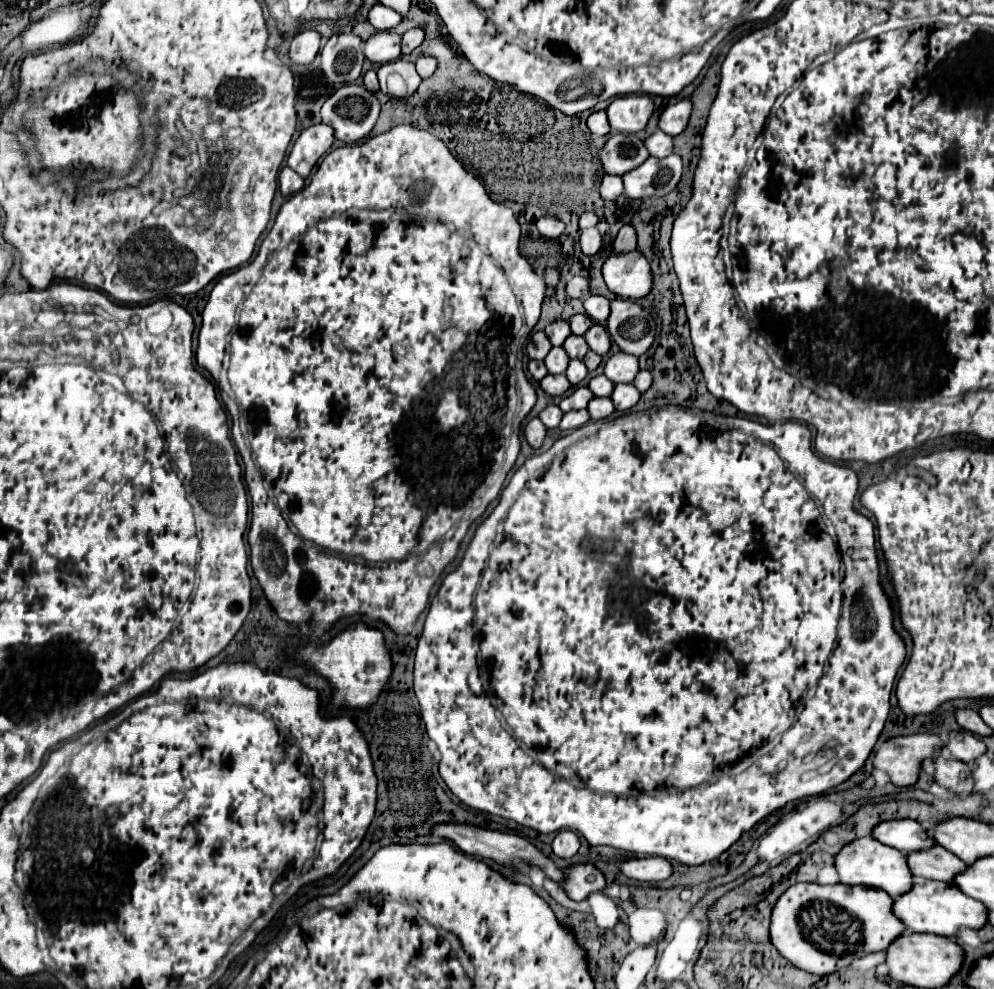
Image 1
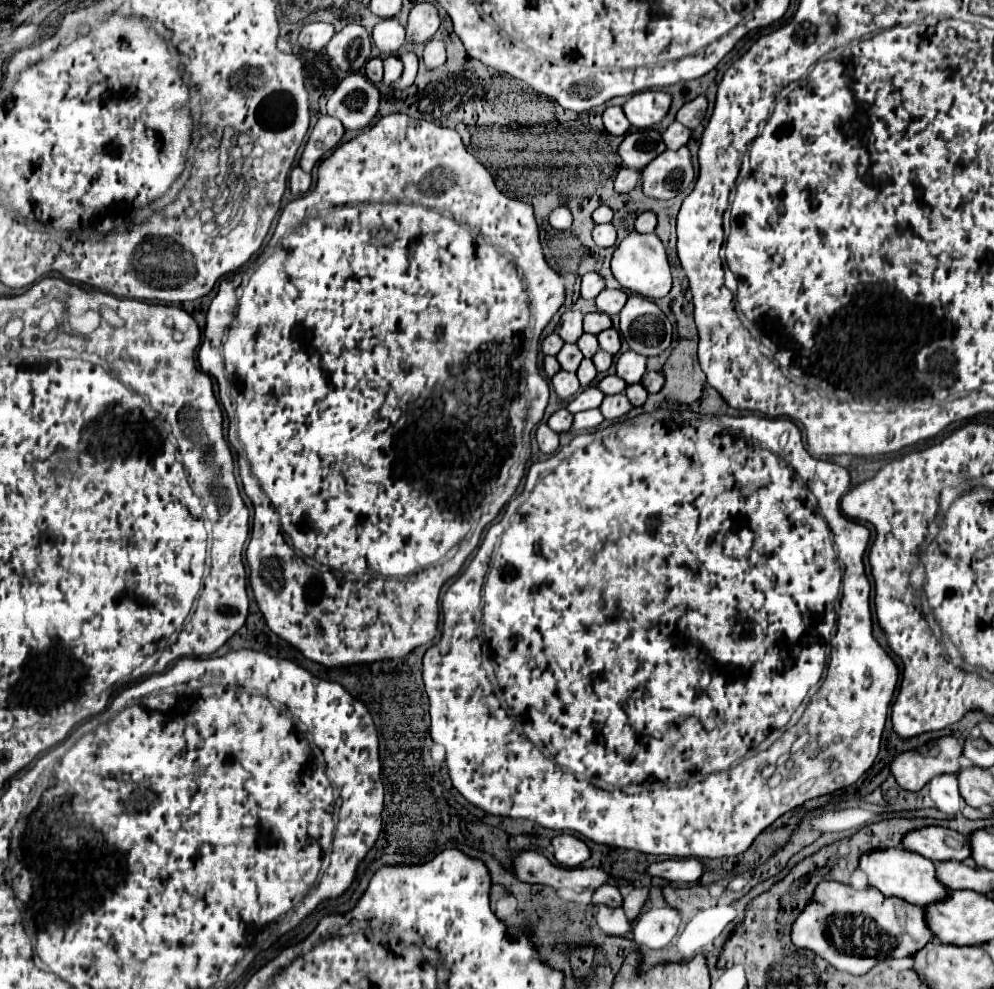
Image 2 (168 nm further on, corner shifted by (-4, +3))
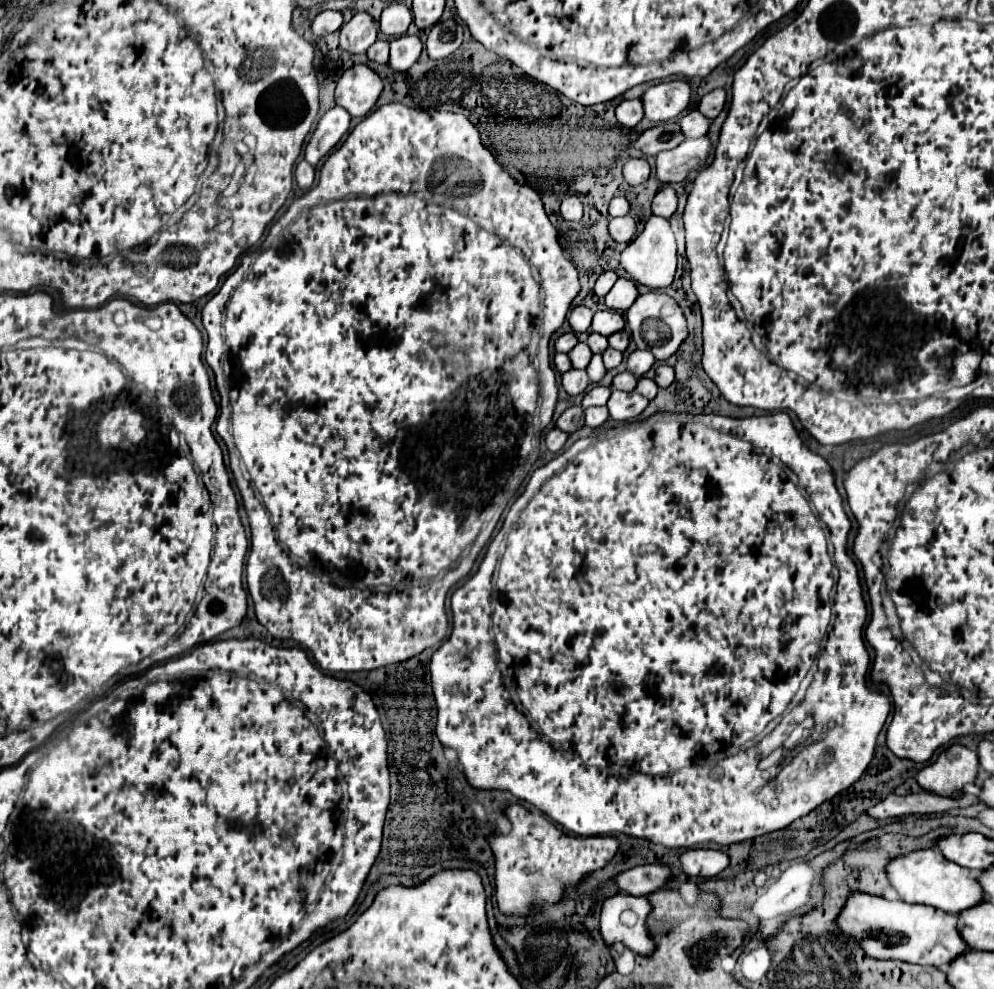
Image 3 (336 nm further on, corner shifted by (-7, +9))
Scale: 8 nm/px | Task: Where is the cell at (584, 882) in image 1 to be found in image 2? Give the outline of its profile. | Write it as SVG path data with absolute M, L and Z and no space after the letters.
M604 885L604 889L596 889L592 895L594 905L606 905L606 907L622 907L622 895L614 885Z

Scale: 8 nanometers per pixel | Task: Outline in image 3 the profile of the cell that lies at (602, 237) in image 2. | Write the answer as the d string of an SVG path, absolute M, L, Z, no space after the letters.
M625 215L625 217L615 217L609 219L609 235L617 241L617 243L629 243L635 237L635 221L633 217Z

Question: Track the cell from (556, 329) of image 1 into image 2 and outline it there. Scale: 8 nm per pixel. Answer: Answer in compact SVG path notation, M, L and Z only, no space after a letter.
M566 311L556 327L556 333L566 341L566 343L576 343L580 339L582 331L582 313L580 311Z

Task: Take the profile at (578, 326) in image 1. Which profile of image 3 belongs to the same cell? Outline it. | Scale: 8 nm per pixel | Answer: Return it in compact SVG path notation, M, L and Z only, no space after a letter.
M605 309L605 311L597 311L597 313L593 315L591 331L599 333L599 335L605 335L605 337L609 337L611 333L615 333L615 331L621 331L623 327L625 327L625 321L623 321L623 317L621 317L617 311Z

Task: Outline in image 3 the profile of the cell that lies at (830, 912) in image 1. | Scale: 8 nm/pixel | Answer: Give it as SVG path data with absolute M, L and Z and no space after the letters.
M851 891L841 913L835 917L835 927L843 933L849 935L853 939L859 941L859 947L865 951L867 957L871 959L899 959L899 961L907 961L907 963L919 963L919 965L947 965L951 963L957 955L961 955L967 945L963 943L957 927L957 917L945 911L939 911L935 907L927 907L927 905L911 905L905 901L891 901L879 895L871 895L865 891Z

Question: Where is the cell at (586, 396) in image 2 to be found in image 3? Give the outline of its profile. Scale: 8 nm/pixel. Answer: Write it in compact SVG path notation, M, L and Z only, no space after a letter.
M595 385L591 391L587 391L587 393L583 395L581 407L587 409L587 407L591 407L591 405L605 405L607 399L609 399L609 393L611 393L609 387L605 387L605 385Z

